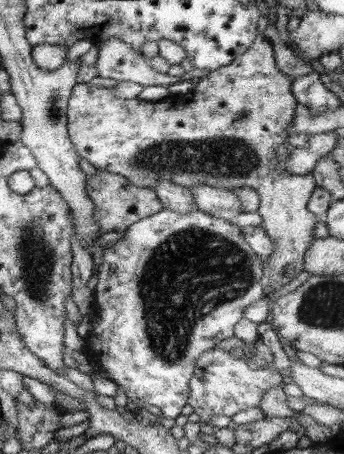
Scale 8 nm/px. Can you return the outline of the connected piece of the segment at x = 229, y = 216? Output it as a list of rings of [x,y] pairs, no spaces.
[[[200,183],[188,189],[194,196],[197,209],[210,213],[214,217],[232,222],[239,213],[243,212],[242,203],[232,189],[222,189]]]

